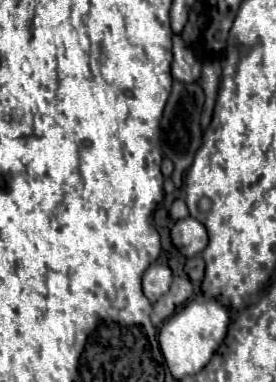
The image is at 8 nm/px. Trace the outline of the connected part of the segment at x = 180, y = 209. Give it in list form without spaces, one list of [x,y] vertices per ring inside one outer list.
[[[176,199],[174,203],[172,203],[172,207],[170,207],[170,217],[172,217],[172,221],[178,221],[178,219],[184,219],[188,215],[188,207],[186,207],[186,203],[184,203],[184,199]]]

